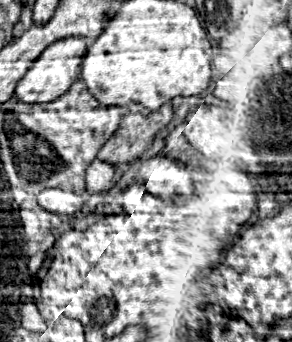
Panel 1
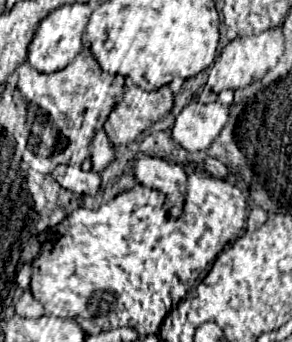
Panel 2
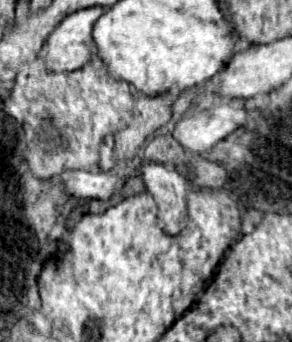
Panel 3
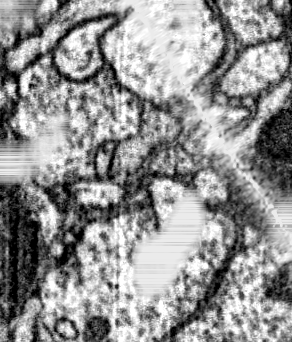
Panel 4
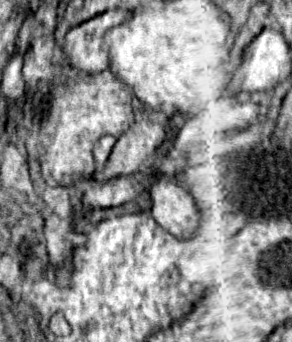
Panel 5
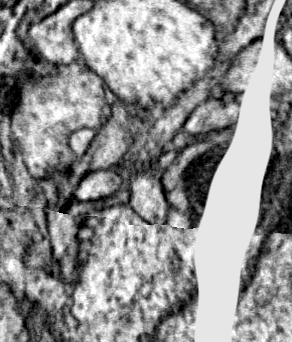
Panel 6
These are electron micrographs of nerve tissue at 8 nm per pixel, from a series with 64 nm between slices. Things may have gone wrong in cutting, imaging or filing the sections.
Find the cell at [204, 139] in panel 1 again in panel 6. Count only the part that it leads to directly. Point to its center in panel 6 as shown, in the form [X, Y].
[213, 116]

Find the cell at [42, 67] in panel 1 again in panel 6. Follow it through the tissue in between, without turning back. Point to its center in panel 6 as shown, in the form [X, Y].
[53, 37]

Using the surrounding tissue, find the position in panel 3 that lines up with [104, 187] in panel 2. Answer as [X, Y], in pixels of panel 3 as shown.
[113, 188]

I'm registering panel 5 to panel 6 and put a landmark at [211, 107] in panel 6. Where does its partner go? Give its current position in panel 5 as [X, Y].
[227, 105]

